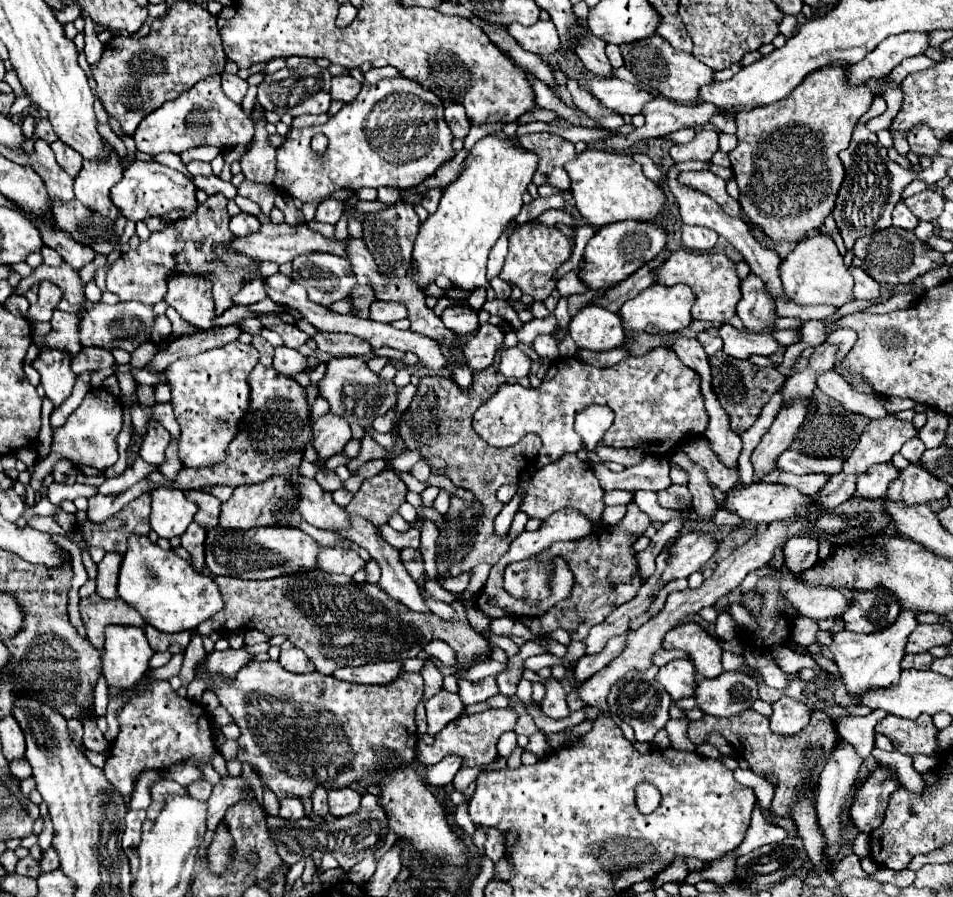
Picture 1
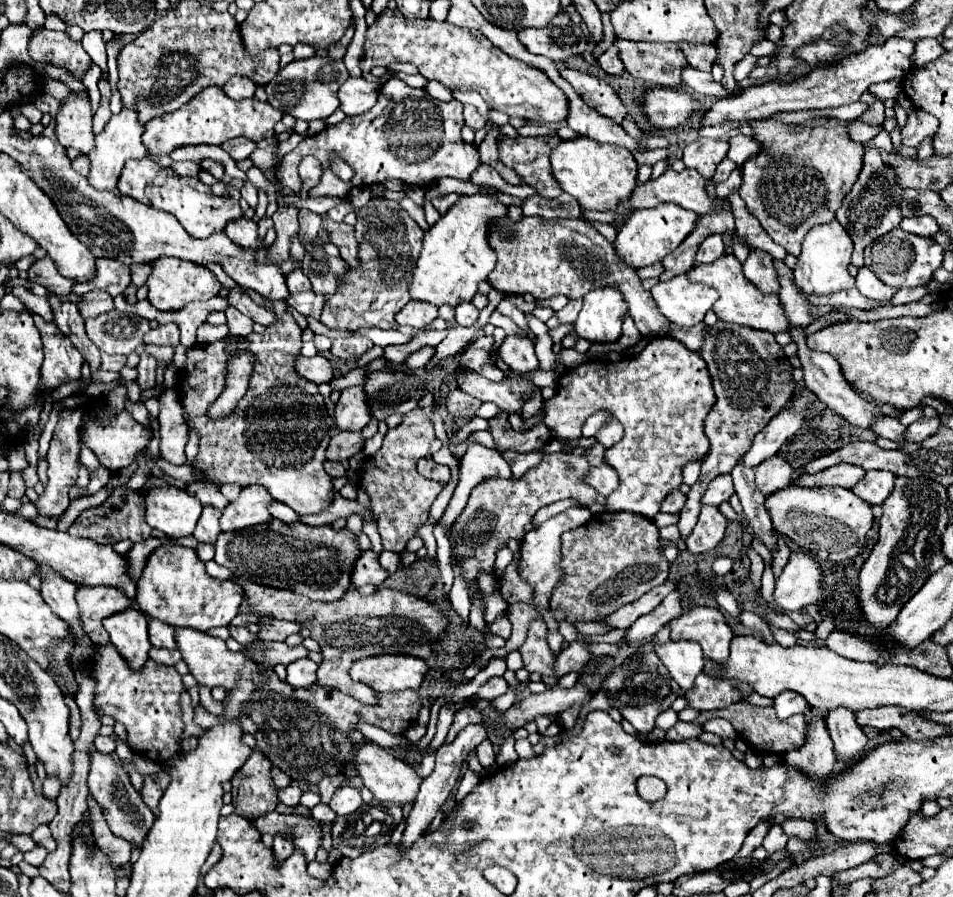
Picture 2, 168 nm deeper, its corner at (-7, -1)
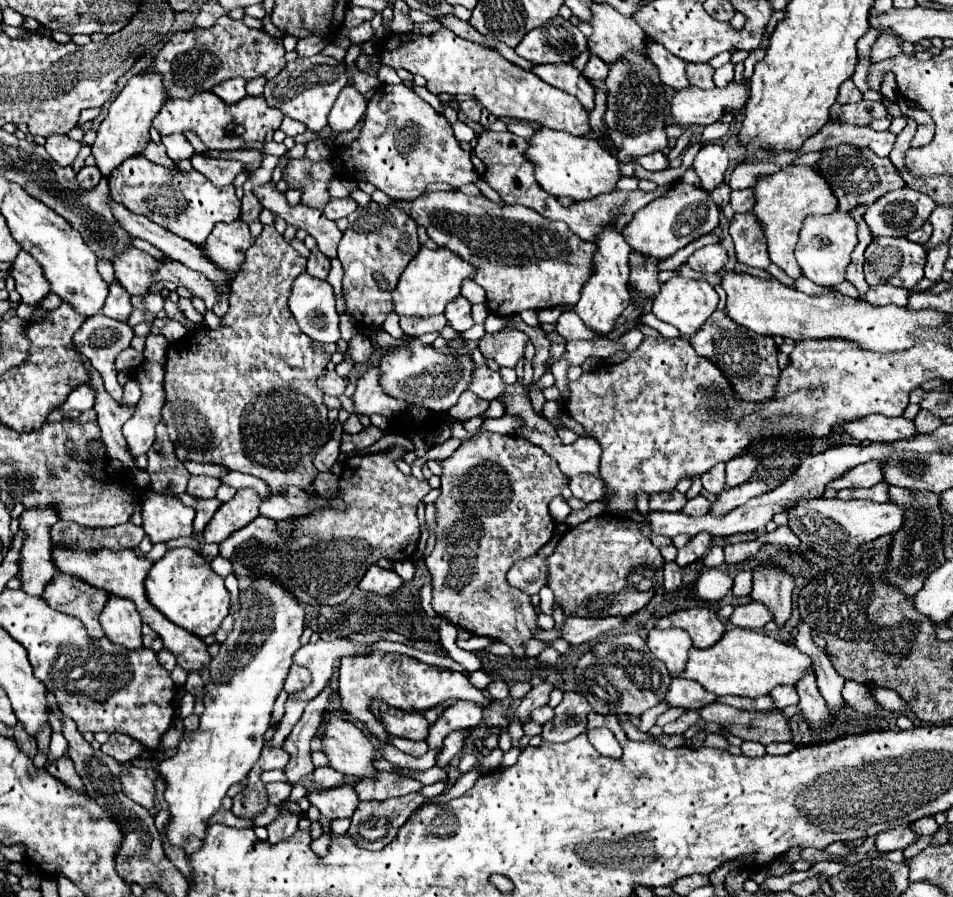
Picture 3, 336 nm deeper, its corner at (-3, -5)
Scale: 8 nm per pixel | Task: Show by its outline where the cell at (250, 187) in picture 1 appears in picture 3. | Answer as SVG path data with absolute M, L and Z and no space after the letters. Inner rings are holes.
M168 135L168 137L162 137L162 143L166 147L168 157L174 159L174 161L192 159L192 155L194 155L194 147L190 145L190 141L184 135Z

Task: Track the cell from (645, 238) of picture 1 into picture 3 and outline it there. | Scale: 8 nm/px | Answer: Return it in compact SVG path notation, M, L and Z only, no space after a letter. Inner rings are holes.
M682 181L674 183L672 187L674 191L670 191L670 195L664 195L662 199L656 199L646 207L638 209L632 221L624 227L622 235L634 253L654 259L668 259L670 255L674 255L694 239L718 227L720 211L706 191L702 191L700 187L690 187Z

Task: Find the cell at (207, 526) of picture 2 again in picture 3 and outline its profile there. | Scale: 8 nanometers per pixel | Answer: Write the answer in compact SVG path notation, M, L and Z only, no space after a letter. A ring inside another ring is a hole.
M196 499L194 509L196 509L196 519L194 519L194 531L202 533L206 529L206 525L210 523L212 515L218 511L222 503L218 499Z

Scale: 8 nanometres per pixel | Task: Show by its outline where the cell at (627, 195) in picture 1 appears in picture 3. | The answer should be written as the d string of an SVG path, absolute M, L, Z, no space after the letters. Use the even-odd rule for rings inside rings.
M542 127L530 137L528 157L536 165L536 181L554 197L572 197L574 201L594 199L600 193L612 193L622 179L618 157L592 137L576 137Z

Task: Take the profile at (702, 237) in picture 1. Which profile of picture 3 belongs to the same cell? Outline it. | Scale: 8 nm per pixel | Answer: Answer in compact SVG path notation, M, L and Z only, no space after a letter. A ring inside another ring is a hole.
M720 243L716 245L706 245L698 251L694 251L688 259L688 265L694 269L694 271L700 271L700 273L720 273L722 267L726 265L726 251Z

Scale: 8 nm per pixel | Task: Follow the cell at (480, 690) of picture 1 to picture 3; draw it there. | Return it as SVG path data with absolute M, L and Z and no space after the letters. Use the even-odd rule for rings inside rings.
M492 681L492 683L488 685L488 691L490 691L490 695L492 695L496 701L502 701L502 699L506 699L506 697L510 695L508 685L506 685L504 681Z

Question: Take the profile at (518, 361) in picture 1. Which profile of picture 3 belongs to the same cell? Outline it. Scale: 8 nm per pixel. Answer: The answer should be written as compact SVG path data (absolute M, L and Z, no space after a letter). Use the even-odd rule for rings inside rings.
M506 327L500 333L484 335L484 339L480 339L478 343L478 349L482 351L484 357L496 359L500 367L516 367L518 361L524 359L526 343L528 343L526 333Z

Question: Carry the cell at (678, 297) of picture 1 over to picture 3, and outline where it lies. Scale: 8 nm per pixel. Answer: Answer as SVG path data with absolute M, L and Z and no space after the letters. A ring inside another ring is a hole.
M674 277L660 287L658 295L654 297L652 313L660 321L674 325L684 337L690 337L706 323L706 319L714 313L716 305L718 305L718 293L714 291L714 287L710 283L706 283L704 279L694 281L694 279L686 279L686 277Z

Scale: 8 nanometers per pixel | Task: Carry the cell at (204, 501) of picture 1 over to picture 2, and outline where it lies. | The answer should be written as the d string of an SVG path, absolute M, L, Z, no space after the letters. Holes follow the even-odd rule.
M192 483L186 491L194 495L202 505L214 505L220 511L224 511L228 505L228 499L220 493L220 487L214 487L214 483Z

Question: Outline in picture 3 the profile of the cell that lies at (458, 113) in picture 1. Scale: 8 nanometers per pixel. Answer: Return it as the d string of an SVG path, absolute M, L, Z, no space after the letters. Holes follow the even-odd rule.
M472 99L460 103L460 111L470 119L470 121L480 121L480 105Z

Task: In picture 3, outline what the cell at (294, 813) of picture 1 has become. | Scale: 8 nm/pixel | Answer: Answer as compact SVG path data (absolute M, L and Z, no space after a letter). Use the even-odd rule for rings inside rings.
M268 783L266 785L268 803L270 805L282 805L284 801L288 801L290 791L292 791L292 785L288 785L288 783Z

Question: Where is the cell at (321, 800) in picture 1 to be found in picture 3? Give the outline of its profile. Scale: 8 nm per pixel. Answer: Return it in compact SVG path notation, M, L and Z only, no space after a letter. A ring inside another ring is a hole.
M326 765L326 767L314 769L314 781L322 789L332 789L332 787L340 787L346 779L344 779L344 775L338 775L338 771L334 771L332 767Z

